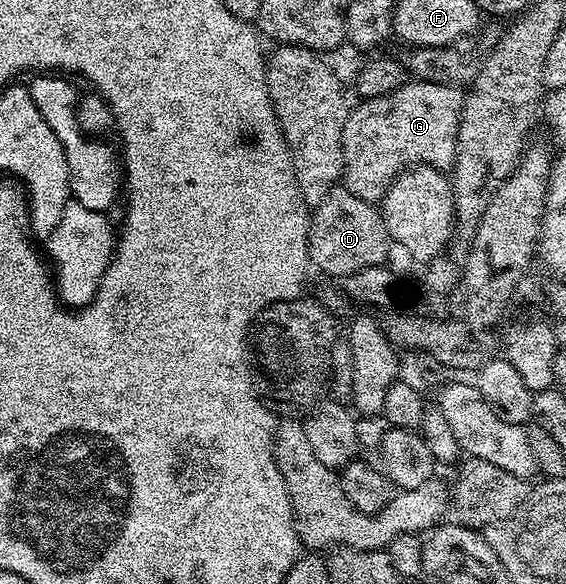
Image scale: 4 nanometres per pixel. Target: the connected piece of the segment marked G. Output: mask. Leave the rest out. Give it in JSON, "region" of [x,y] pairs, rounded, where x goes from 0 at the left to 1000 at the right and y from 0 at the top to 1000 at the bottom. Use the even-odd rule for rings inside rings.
{"region":[[[721,137],[708,151],[687,158],[680,164],[650,168],[636,173],[634,183],[622,187],[610,205],[610,226],[602,233],[606,255],[604,317],[631,342],[645,342],[657,349],[675,348],[698,307],[714,291],[737,284],[763,284],[767,291],[795,293],[804,283],[807,260],[807,229],[818,185],[820,156],[809,147]]]}

